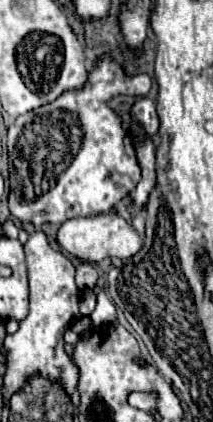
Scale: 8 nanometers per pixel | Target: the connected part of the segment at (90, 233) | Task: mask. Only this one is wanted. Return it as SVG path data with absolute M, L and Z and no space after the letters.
M107 212L107 214L97 214L97 216L89 216L89 218L73 218L61 224L59 232L57 232L57 242L73 256L85 260L85 262L99 262L103 258L133 258L133 254L137 254L143 246L143 236L129 224L125 222L121 216L117 216L115 212Z

